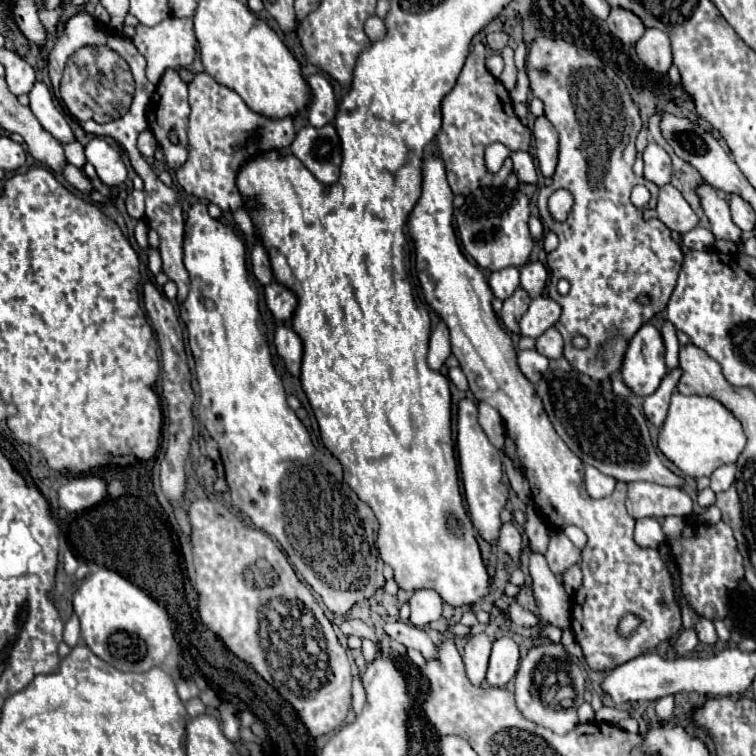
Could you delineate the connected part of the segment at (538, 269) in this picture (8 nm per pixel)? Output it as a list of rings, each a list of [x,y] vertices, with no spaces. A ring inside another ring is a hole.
[[[539,261],[521,267],[521,287],[529,293],[531,299],[543,295],[545,283],[547,283],[547,271]]]

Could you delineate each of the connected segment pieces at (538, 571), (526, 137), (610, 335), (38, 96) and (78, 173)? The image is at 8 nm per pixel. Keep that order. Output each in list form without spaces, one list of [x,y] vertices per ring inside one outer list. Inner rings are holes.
[[[539,553],[529,555],[529,573],[533,579],[533,597],[537,615],[559,629],[571,623],[571,599],[563,589],[563,583],[553,575],[547,561]]]
[[[477,43],[457,79],[453,91],[443,99],[443,127],[437,135],[439,155],[447,167],[447,181],[453,193],[469,195],[477,187],[503,185],[511,173],[511,157],[505,159],[503,167],[497,173],[489,173],[485,167],[485,149],[491,143],[503,143],[511,153],[529,151],[531,131],[521,125],[514,112],[509,92],[485,67],[485,45]]]
[[[537,37],[529,45],[525,69],[531,81],[533,95],[543,101],[545,117],[553,123],[559,133],[559,165],[553,175],[553,185],[551,189],[543,187],[537,199],[543,225],[559,237],[559,247],[547,255],[547,267],[551,273],[547,293],[563,309],[561,319],[555,327],[565,339],[565,359],[577,371],[589,375],[591,379],[607,381],[613,373],[619,371],[627,341],[637,333],[643,323],[653,319],[657,311],[663,311],[667,307],[683,263],[683,251],[679,243],[671,239],[671,231],[661,221],[643,221],[643,211],[637,209],[629,199],[633,185],[641,183],[651,191],[649,209],[653,209],[657,205],[659,187],[633,173],[633,163],[637,155],[633,139],[641,129],[641,117],[627,85],[615,73],[609,71],[607,75],[607,69],[599,61],[599,57],[593,57],[585,49],[577,49],[575,45],[567,45],[567,41],[551,37]],[[557,189],[569,189],[575,199],[569,217],[561,223],[555,221],[547,209],[547,199]],[[559,279],[567,279],[571,283],[571,291],[565,297],[557,293]],[[641,293],[647,293],[651,297],[649,305],[637,303],[637,295]],[[577,333],[589,339],[589,347],[583,351],[575,349],[571,343]]]
[[[41,81],[35,83],[35,87],[29,93],[29,99],[31,99],[33,115],[39,119],[39,123],[43,125],[43,129],[47,133],[51,133],[61,143],[73,143],[75,141],[75,133],[71,131],[65,113],[57,111],[49,89]]]
[[[67,165],[67,169],[65,169],[65,179],[77,189],[77,191],[81,191],[81,193],[91,193],[93,191],[93,185],[91,185],[91,181],[83,175],[83,171],[81,169],[77,169],[75,165]]]

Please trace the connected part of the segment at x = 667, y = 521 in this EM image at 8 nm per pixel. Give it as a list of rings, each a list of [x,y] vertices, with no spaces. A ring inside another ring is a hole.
[[[665,517],[663,521],[663,531],[665,531],[665,535],[667,535],[667,539],[671,537],[679,537],[681,535],[681,531],[683,531],[683,527],[685,527],[685,519],[683,517]]]

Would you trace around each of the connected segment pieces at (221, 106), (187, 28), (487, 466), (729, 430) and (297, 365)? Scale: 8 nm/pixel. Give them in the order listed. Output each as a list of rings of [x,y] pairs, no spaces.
[[[197,73],[189,83],[189,139],[187,161],[175,171],[179,185],[197,199],[215,203],[221,211],[235,213],[245,207],[245,199],[237,189],[237,173],[253,157],[269,151],[285,153],[295,139],[293,117],[271,119],[245,107],[245,101],[231,89],[219,85],[209,73]]]
[[[167,17],[165,21],[147,27],[147,25],[137,25],[137,33],[133,37],[135,47],[141,51],[141,55],[147,59],[147,79],[151,83],[159,83],[163,77],[165,69],[183,69],[189,67],[195,59],[195,33],[193,33],[193,23],[191,19],[179,19],[179,17]]]
[[[463,399],[459,403],[459,417],[457,417],[457,449],[459,449],[459,467],[463,475],[463,489],[465,499],[469,507],[471,521],[479,535],[489,543],[497,543],[499,529],[501,529],[501,511],[505,509],[505,503],[509,499],[509,489],[503,483],[503,463],[501,463],[501,451],[495,449],[487,435],[483,433],[479,421],[477,421],[477,405],[469,399]]]
[[[675,391],[667,419],[659,433],[659,451],[673,461],[685,477],[711,475],[725,463],[735,463],[745,449],[745,433],[739,419],[713,397],[707,395],[683,395]]]
[[[287,325],[275,329],[275,349],[283,357],[291,375],[301,373],[301,357],[303,357],[303,341],[301,337]]]

